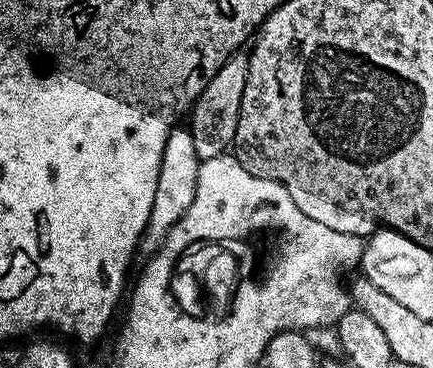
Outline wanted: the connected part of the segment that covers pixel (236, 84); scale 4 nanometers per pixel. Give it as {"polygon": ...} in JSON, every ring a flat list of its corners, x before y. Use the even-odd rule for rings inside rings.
{"polygon":[[245,53,233,54,226,63,208,80,204,92,196,99,189,111,188,129,192,144,196,144,196,156,201,160,220,156,233,147,236,128,240,120,240,100,244,100,244,84,248,80,249,57]]}

